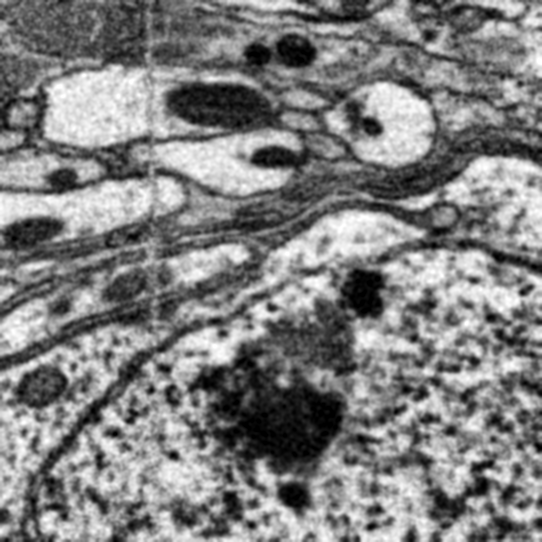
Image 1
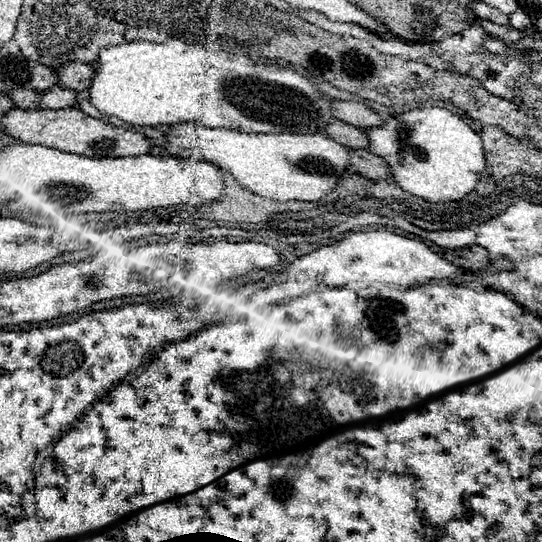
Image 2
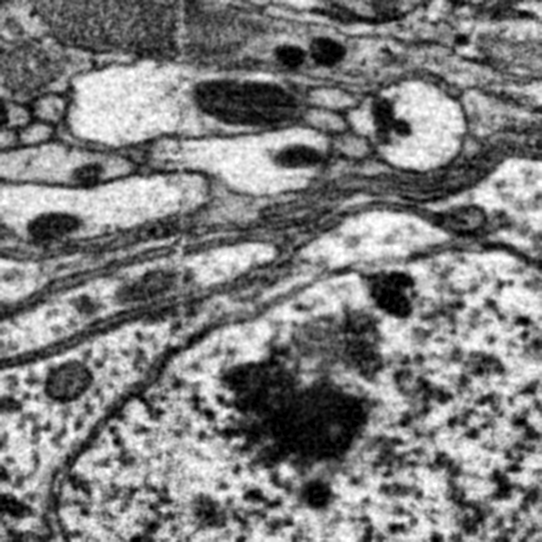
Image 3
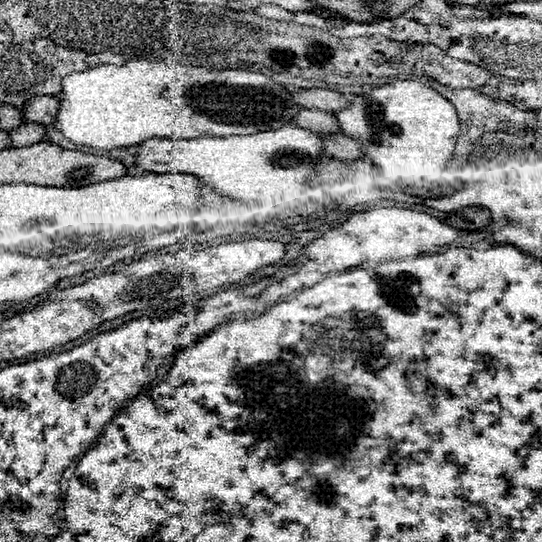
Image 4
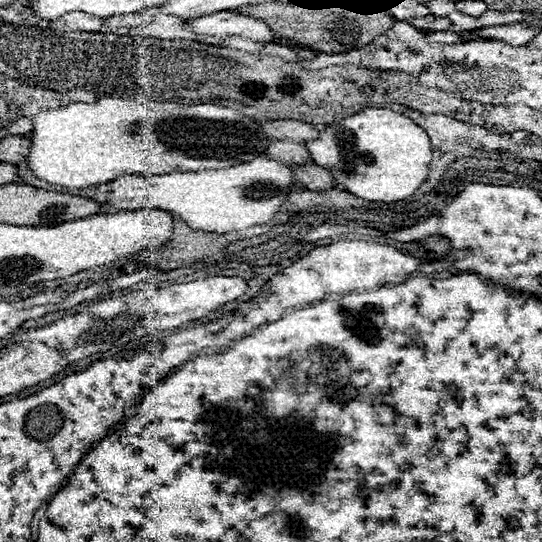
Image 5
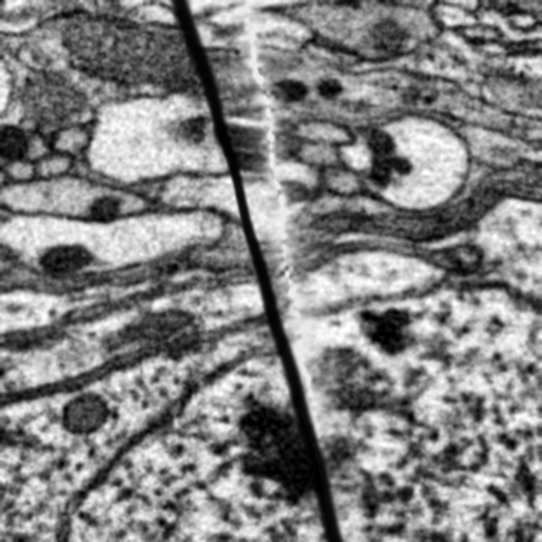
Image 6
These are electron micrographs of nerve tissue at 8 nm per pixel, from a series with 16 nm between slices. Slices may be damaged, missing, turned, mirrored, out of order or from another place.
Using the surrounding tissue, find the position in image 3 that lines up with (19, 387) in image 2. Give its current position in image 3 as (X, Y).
(29, 415)

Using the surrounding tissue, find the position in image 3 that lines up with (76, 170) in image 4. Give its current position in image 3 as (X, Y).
(83, 169)

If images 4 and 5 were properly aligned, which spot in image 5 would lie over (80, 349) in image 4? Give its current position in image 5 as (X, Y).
(46, 391)

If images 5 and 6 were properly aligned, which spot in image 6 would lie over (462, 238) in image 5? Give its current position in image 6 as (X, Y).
(493, 250)

